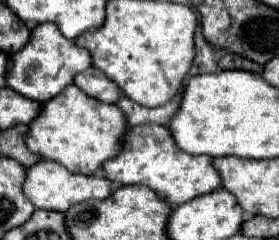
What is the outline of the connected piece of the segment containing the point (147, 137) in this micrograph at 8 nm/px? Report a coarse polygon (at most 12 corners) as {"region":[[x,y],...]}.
{"region":[[163,124],[133,126],[103,164],[171,206],[219,188],[213,158],[175,150]]}

